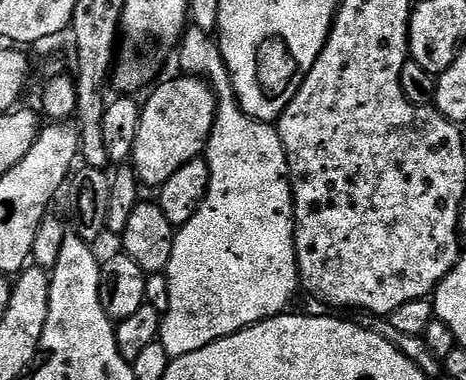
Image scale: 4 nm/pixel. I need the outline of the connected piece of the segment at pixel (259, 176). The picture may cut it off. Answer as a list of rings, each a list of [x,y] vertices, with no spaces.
[[[191,27],[184,32],[178,46],[179,65],[184,74],[194,75],[200,79],[206,79],[215,95],[217,112],[215,114],[215,125],[211,129],[211,138],[207,140],[205,160],[211,178],[209,179],[209,191],[201,203],[201,207],[189,219],[189,223],[178,226],[173,243],[173,259],[169,259],[169,267],[166,271],[169,283],[169,307],[162,313],[159,323],[159,341],[165,347],[168,355],[174,359],[181,355],[189,355],[193,351],[201,351],[201,347],[209,347],[209,343],[217,343],[237,331],[247,329],[251,325],[261,323],[270,317],[278,317],[280,313],[288,308],[287,305],[295,297],[295,288],[300,288],[299,264],[295,254],[295,199],[291,195],[291,179],[287,172],[287,156],[283,150],[283,144],[279,138],[279,130],[274,124],[254,121],[248,117],[239,107],[235,99],[235,89],[231,85],[231,76],[227,73],[227,64],[223,62],[223,56],[219,50],[218,40],[210,32]]]

